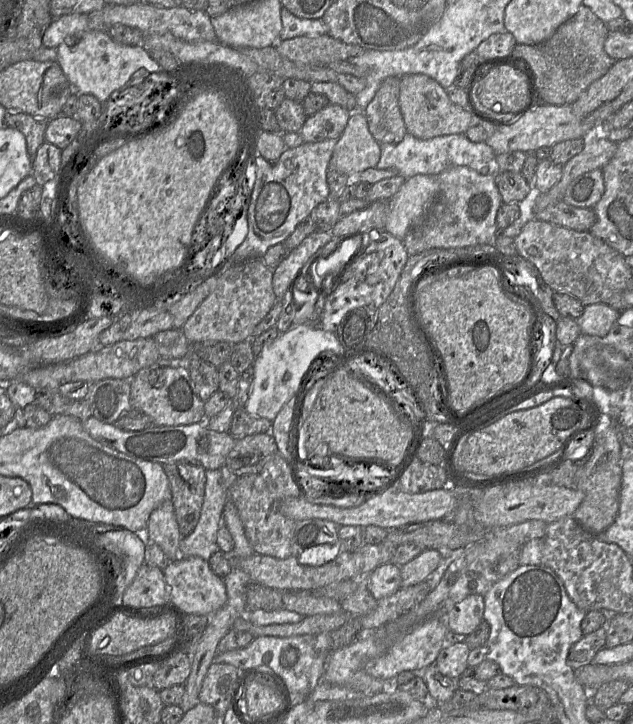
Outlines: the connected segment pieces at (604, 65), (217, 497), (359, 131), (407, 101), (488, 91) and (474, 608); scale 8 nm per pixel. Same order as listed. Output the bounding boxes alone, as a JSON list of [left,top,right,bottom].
[[511,4,615,105],[179,469,229,561],[329,110,380,178],[399,74,474,140],[472,65,529,114],[445,594,484,635]]

